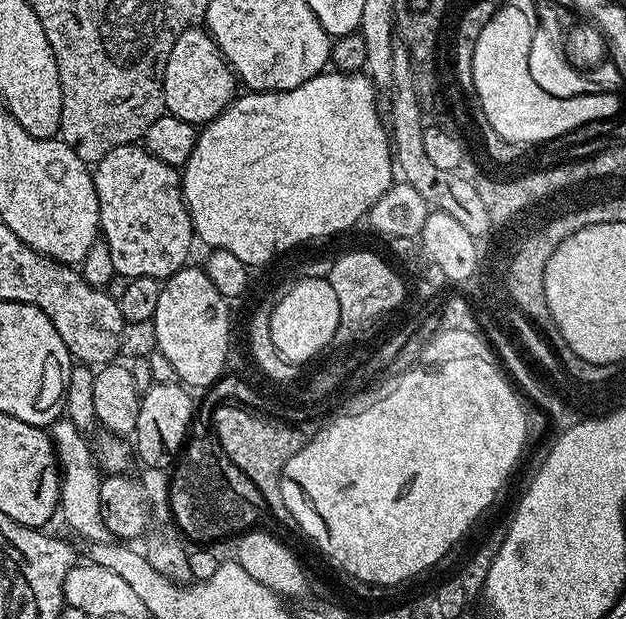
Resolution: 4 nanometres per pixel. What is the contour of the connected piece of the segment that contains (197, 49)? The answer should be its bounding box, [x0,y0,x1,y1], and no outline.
[165,25,239,125]

